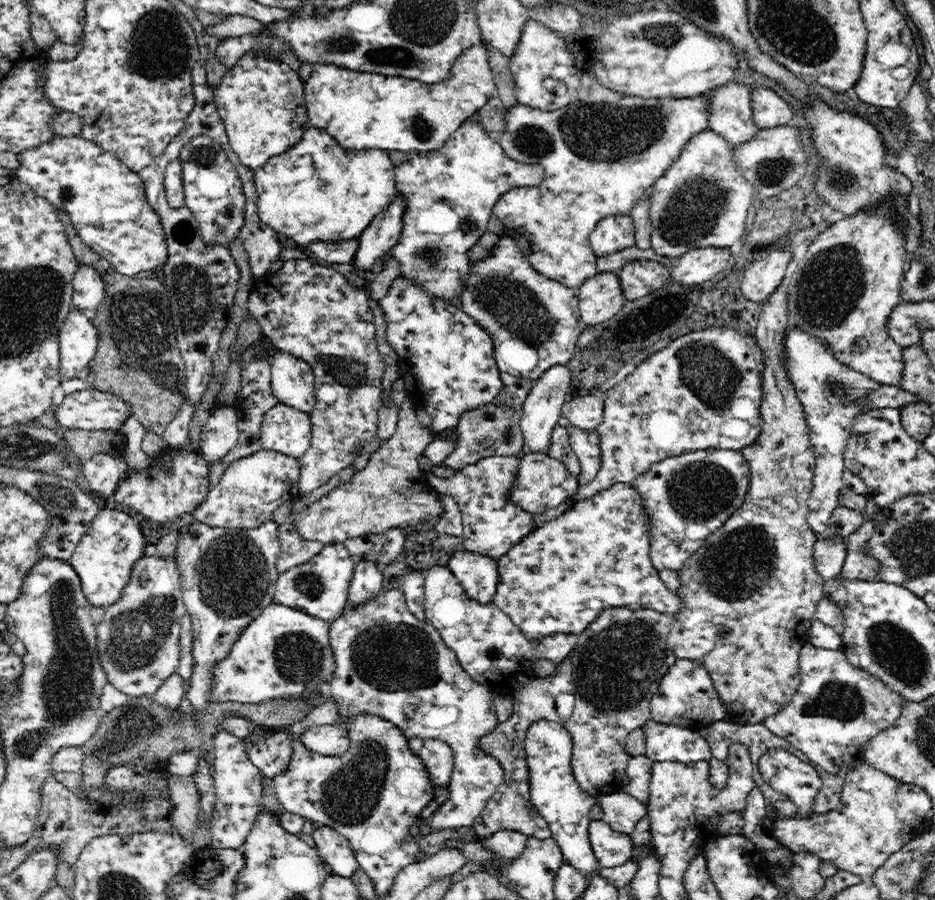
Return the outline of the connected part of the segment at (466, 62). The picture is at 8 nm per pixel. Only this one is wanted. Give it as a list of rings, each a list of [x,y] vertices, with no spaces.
[[[482,42],[463,50],[454,61],[452,72],[436,84],[316,63],[304,87],[307,115],[312,127],[326,130],[343,147],[427,155],[444,146],[468,117],[496,96],[489,64],[488,49]]]

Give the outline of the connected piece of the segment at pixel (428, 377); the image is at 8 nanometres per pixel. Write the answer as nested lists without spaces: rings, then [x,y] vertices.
[[[401,278],[395,279],[393,284],[390,286],[390,290],[386,293],[386,296],[382,298],[378,304],[382,308],[384,313],[384,319],[387,324],[386,328],[386,339],[393,351],[396,352],[398,358],[398,368],[400,376],[399,378],[404,381],[407,392],[409,393],[408,398],[412,401],[416,409],[426,410],[430,413],[433,419],[433,423],[430,428],[434,433],[438,433],[447,428],[457,427],[457,422],[459,418],[462,417],[464,412],[467,410],[474,409],[475,407],[482,406],[490,402],[503,388],[503,381],[501,378],[501,372],[499,371],[498,363],[495,359],[495,345],[494,345],[494,335],[490,333],[482,325],[478,323],[478,320],[472,319],[472,316],[468,315],[467,312],[454,308],[452,305],[448,305],[446,300],[439,300],[439,298],[429,296],[428,293],[424,292],[424,289],[419,288],[416,284],[408,280],[401,280]]]

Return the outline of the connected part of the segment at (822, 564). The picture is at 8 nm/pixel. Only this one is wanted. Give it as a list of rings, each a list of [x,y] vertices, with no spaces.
[[[817,540],[814,543],[813,568],[824,580],[838,577],[846,558],[846,545],[840,541]]]

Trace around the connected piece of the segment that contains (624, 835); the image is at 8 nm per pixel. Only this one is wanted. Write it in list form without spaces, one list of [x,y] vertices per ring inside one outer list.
[[[591,820],[588,832],[592,850],[595,851],[600,866],[604,868],[622,866],[632,858],[634,839],[627,831],[616,831],[603,820]]]

